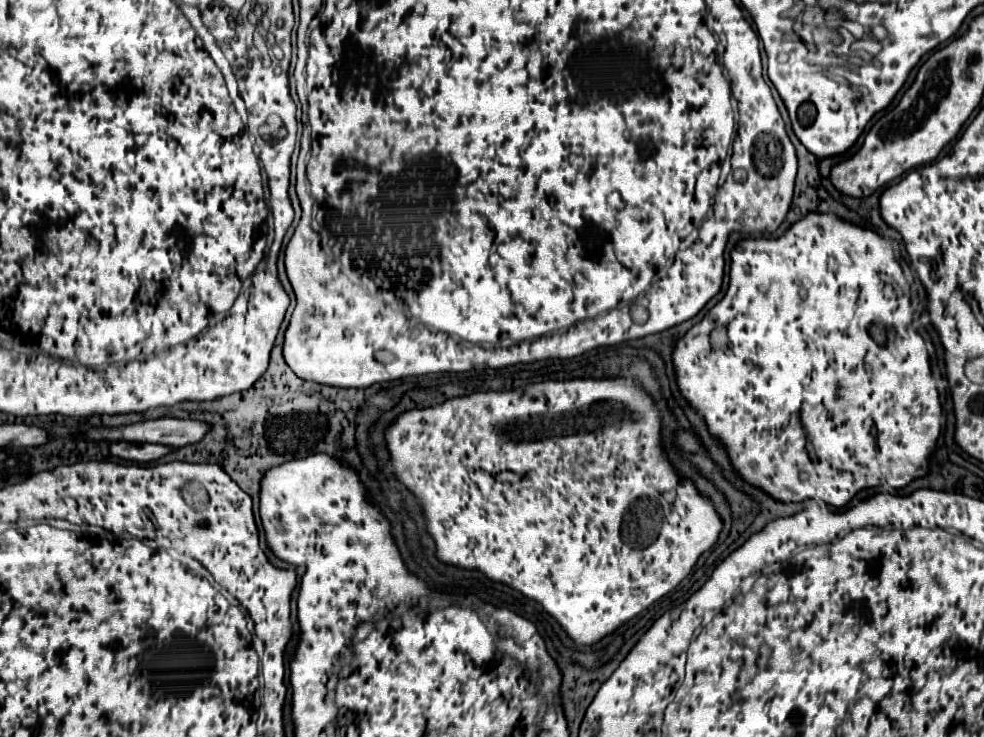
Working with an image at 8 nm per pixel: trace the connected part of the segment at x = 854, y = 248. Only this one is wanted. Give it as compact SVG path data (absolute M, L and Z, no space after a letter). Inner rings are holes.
M808 214L800 222L792 224L790 230L786 230L784 236L776 240L766 238L742 240L732 250L730 284L724 298L702 318L702 322L692 326L684 334L684 338L678 340L674 348L674 366L680 392L698 412L702 412L708 430L722 440L742 480L766 490L770 496L782 502L804 502L808 498L816 498L820 502L840 508L862 488L878 484L904 488L914 478L924 476L928 472L926 468L928 456L932 454L932 448L936 446L936 438L940 434L940 400L938 390L932 382L926 346L912 328L912 308L906 278L902 276L902 270L892 254L892 248L884 238L850 222L844 222L834 214ZM876 322L884 326L886 334L884 344L878 344L870 336L870 326ZM716 328L724 328L726 334L724 348L712 344L712 334Z

